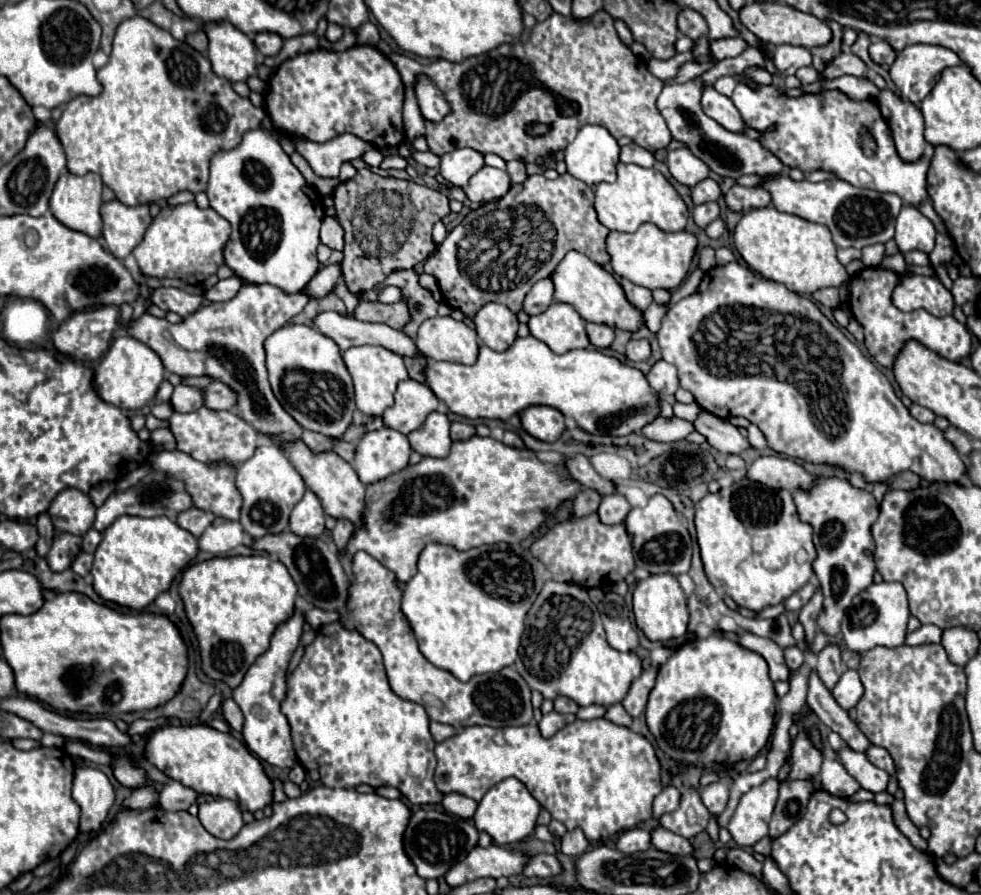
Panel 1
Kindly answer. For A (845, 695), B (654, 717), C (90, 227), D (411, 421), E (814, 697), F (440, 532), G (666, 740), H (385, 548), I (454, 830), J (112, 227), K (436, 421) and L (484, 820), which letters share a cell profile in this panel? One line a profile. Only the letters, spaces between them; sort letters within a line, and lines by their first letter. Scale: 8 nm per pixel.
A
B G
C
D
E
F H
I
J
K
L

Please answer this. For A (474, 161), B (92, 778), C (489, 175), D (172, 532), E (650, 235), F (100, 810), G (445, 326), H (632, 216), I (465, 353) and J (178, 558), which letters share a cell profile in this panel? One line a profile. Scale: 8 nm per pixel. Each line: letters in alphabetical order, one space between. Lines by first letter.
A
B F
C
D J
E
G I
H

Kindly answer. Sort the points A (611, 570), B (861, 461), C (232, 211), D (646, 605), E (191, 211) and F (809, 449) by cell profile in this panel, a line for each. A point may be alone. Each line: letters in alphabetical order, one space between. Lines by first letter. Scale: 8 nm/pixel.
A
B F
C
D
E

